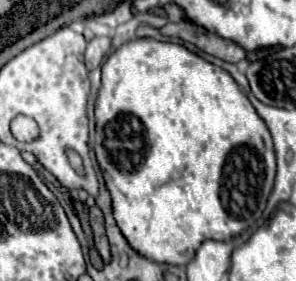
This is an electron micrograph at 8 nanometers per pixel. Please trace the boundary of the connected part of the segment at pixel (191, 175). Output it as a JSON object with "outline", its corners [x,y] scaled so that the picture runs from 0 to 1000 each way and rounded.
{"outline":[[[459,139],[439,153],[419,153],[392,181],[365,196],[341,242],[345,302],[324,352],[324,573],[338,587],[345,630],[358,644],[358,673],[378,701],[378,751],[385,779],[426,843],[432,872],[459,886],[480,915],[500,915],[527,936],[568,936],[568,943],[635,943],[635,929],[655,922],[662,886],[703,858],[777,858],[784,843],[804,843],[838,808],[851,808],[899,737],[899,715],[926,665],[926,623],[932,623],[932,552],[919,488],[905,473],[905,452],[892,445],[892,423],[865,402],[838,345],[811,331],[797,288],[757,260],[757,246],[703,224],[696,210],[669,203],[662,189],[635,181],[615,160],[588,153],[541,153],[520,139]]]}

